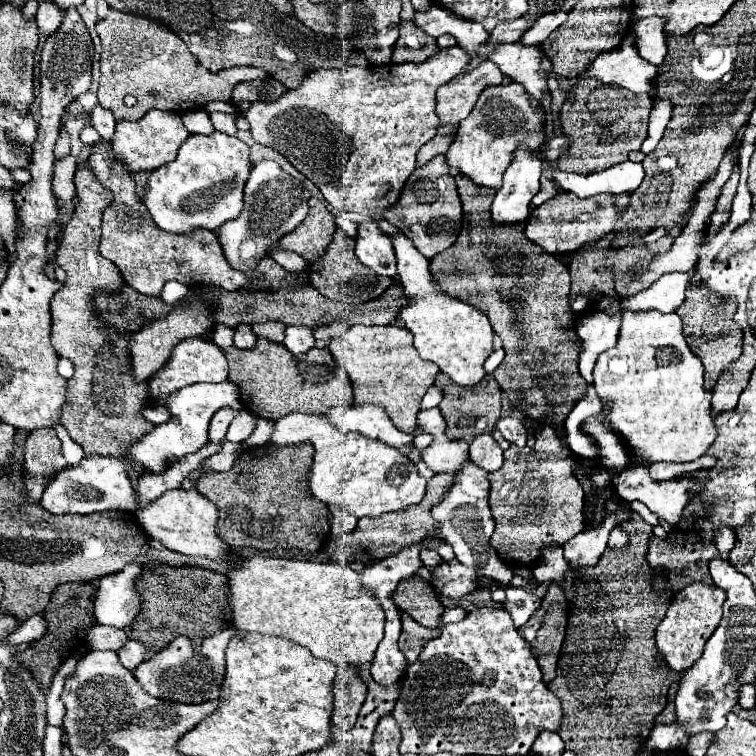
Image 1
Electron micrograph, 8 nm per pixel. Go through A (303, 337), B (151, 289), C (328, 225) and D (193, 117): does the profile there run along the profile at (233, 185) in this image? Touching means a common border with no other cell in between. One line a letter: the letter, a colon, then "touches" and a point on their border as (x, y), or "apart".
A: apart
B: touches (164, 229)
C: apart
D: touches (202, 133)

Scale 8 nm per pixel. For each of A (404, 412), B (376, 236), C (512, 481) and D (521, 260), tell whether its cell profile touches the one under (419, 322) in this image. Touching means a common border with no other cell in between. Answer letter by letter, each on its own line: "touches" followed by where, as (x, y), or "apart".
A: touches (417, 350)
B: touches (394, 255)
C: apart
D: touches (458, 299)

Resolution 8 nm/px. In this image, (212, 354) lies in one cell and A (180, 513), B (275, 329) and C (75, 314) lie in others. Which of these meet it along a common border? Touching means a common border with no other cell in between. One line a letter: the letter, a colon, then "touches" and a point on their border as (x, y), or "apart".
A: apart
B: apart
C: touches (150, 394)

